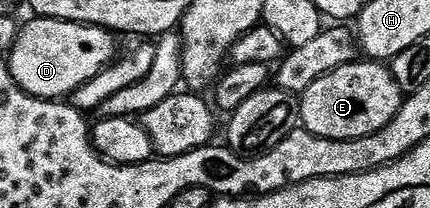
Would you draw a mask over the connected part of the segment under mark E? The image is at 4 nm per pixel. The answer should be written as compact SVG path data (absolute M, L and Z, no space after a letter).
M354 62L344 64L335 70L328 72L323 78L311 82L305 92L300 93L301 102L301 124L311 133L319 138L328 140L354 140L355 138L367 138L395 118L399 114L403 93L399 82L395 82L392 71L381 62Z

